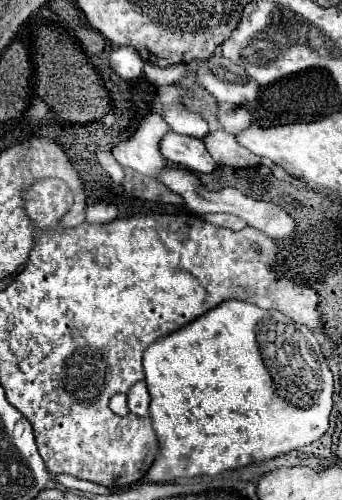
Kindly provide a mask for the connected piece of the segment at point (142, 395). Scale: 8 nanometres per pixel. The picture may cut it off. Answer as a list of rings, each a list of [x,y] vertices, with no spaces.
[[[140,380],[136,382],[130,392],[128,392],[128,406],[130,412],[138,414],[138,416],[148,416],[148,406],[150,406],[150,394],[146,388],[146,382]]]

